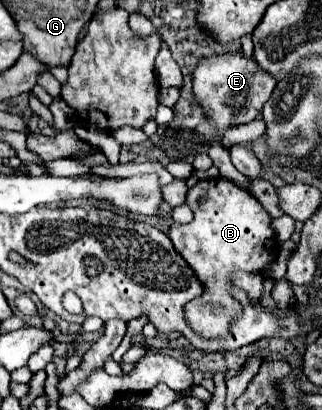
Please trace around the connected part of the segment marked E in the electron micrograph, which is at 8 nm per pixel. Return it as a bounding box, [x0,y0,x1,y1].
[193,52,277,130]

